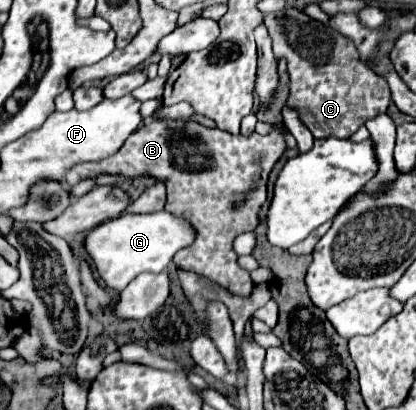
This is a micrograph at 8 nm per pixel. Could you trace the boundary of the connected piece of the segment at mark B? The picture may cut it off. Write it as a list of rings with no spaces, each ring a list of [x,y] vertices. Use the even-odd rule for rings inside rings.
[[[151,121],[129,135],[121,151],[105,161],[75,165],[65,175],[69,185],[83,179],[97,179],[103,173],[121,177],[149,175],[167,187],[165,209],[175,217],[187,219],[195,229],[195,241],[181,249],[173,263],[181,269],[191,269],[237,293],[251,293],[251,277],[237,265],[237,255],[231,247],[235,235],[253,231],[259,223],[259,211],[267,201],[267,177],[277,159],[285,151],[281,129],[275,127],[269,135],[253,133],[245,141],[237,141],[221,129],[207,129],[195,121]]]

